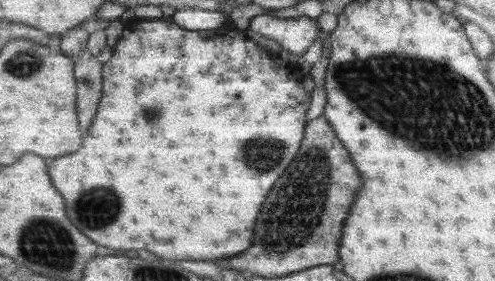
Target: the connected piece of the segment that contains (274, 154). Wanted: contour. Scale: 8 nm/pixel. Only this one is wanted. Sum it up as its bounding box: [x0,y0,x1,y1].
[49,19,312,260]

